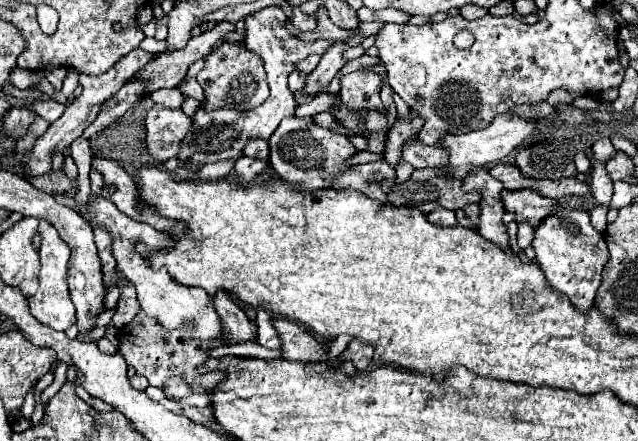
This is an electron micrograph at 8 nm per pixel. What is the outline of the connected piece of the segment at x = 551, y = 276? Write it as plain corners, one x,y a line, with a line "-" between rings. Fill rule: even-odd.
556,210
556,214
550,214
546,222
534,228
532,248
536,252
536,260
540,268
544,270
550,286
566,294
578,310
582,312
588,310
600,286
602,268
610,258
604,234
600,234
590,224
590,212
588,210

